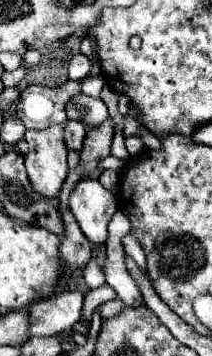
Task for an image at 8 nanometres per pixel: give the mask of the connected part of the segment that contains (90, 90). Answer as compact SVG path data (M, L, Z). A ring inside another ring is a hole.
M87 76L81 80L81 92L87 96L93 96L93 98L99 98L103 86L105 86L103 76Z

